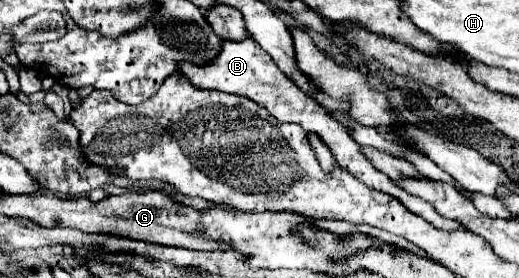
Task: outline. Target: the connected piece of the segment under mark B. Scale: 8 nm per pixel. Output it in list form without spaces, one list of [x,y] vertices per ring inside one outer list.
[[[246,38],[244,42],[222,42],[222,50],[218,52],[216,58],[212,58],[210,62],[198,66],[192,62],[178,62],[178,72],[188,78],[192,82],[192,86],[198,86],[200,90],[218,90],[218,92],[230,92],[230,94],[238,94],[238,96],[246,96],[250,100],[254,100],[256,104],[264,106],[278,122],[294,122],[298,126],[302,126],[308,132],[316,132],[322,142],[326,146],[330,146],[336,162],[350,170],[358,180],[366,182],[366,186],[374,188],[374,190],[382,190],[386,194],[392,194],[394,198],[398,198],[408,210],[412,210],[414,214],[420,214],[422,218],[426,218],[430,224],[442,228],[442,230],[454,230],[454,228],[462,228],[458,222],[450,220],[450,218],[442,218],[434,206],[430,206],[428,202],[424,202],[422,198],[416,198],[408,192],[404,192],[402,188],[398,188],[390,178],[386,178],[386,174],[378,172],[360,152],[360,146],[352,140],[352,136],[346,132],[346,128],[342,124],[338,124],[336,120],[332,120],[328,116],[328,112],[324,110],[322,104],[318,104],[312,96],[308,96],[306,92],[302,92],[292,78],[288,78],[286,74],[282,74],[282,70],[278,70],[278,66],[274,66],[274,60],[252,40]]]

